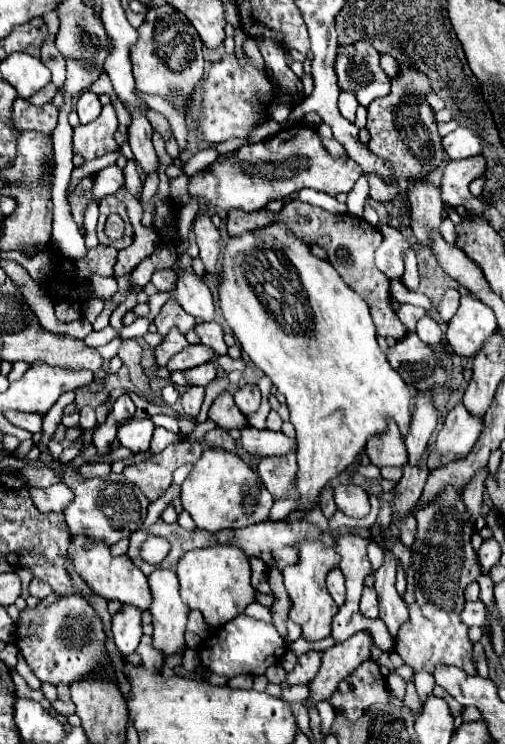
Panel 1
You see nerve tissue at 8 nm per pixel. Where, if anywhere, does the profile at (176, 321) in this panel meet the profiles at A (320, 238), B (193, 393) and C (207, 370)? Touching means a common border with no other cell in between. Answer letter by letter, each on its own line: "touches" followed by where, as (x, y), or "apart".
A: apart
B: apart
C: apart

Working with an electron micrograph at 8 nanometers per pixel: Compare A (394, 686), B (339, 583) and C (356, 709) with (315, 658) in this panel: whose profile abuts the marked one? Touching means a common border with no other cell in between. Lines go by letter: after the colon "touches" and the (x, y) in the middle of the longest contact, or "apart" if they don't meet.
A: apart
B: apart
C: apart

